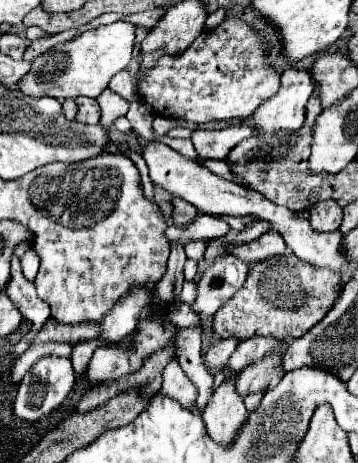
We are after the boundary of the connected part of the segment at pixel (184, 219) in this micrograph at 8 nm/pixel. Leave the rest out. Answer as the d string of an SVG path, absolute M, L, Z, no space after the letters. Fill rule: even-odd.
M174 197L172 203L174 203L174 225L186 225L186 223L190 223L190 221L196 217L196 213L198 213L196 207L192 207L190 203L186 203L186 201L178 199L178 197Z

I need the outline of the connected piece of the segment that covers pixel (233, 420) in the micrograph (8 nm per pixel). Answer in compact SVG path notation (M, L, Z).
M232 375L214 391L204 407L204 425L212 441L230 447L238 437L240 427L244 427L244 421L248 421L248 411L244 399L236 393L236 375Z

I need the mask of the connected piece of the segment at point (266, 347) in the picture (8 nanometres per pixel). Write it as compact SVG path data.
M250 337L248 341L240 341L236 351L228 359L226 367L230 371L240 371L240 369L248 367L250 363L254 363L256 359L264 357L268 351L274 351L280 347L282 347L282 343L272 337Z

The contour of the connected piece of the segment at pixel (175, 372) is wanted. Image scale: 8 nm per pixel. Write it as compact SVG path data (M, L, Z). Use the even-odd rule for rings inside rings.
M176 357L166 365L164 369L164 383L162 383L162 393L176 399L184 409L188 409L192 415L202 417L202 409L196 405L196 387L194 383L186 377L186 373L180 369Z

